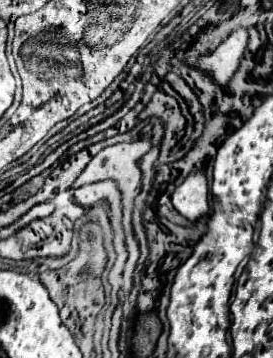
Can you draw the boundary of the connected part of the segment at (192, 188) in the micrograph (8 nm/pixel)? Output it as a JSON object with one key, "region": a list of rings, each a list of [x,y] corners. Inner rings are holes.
{"region":[[[194,170],[172,194],[174,208],[190,222],[208,212],[208,181],[202,170]]]}

